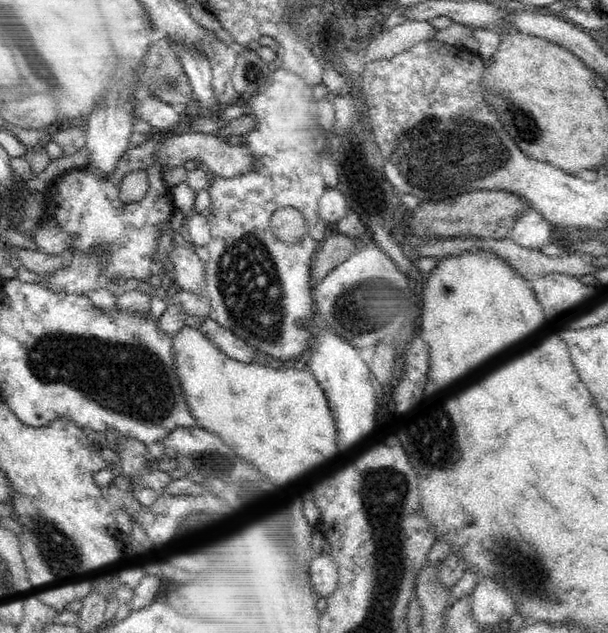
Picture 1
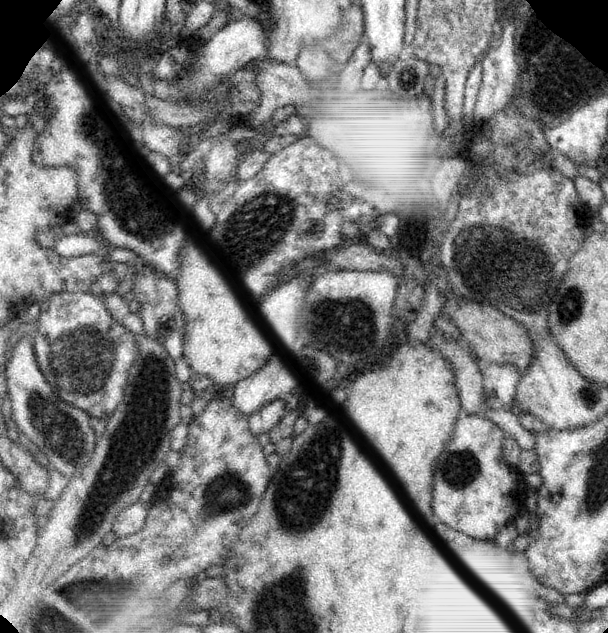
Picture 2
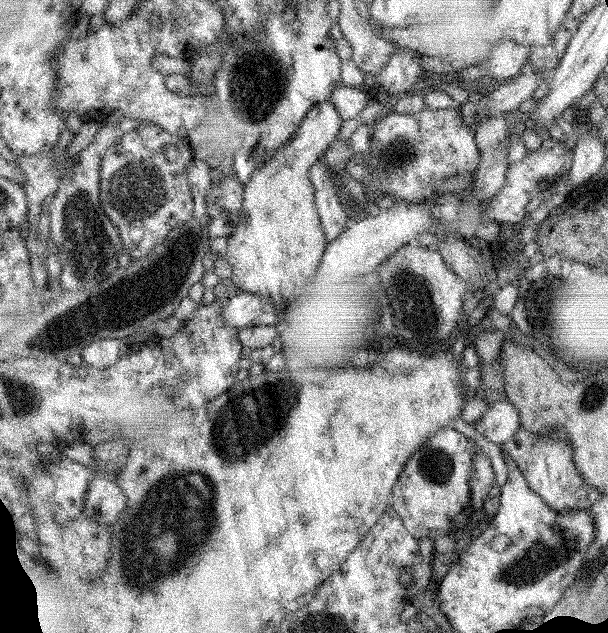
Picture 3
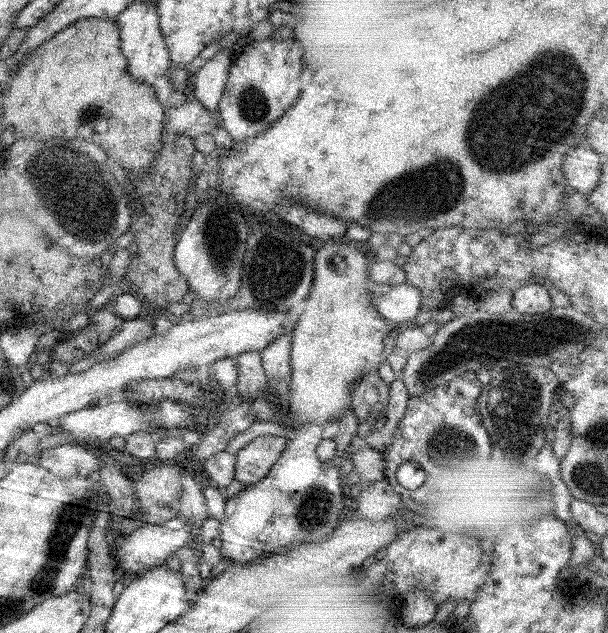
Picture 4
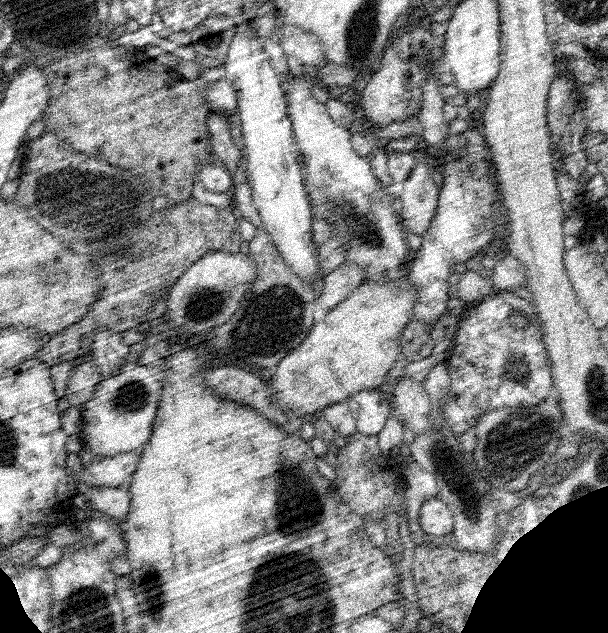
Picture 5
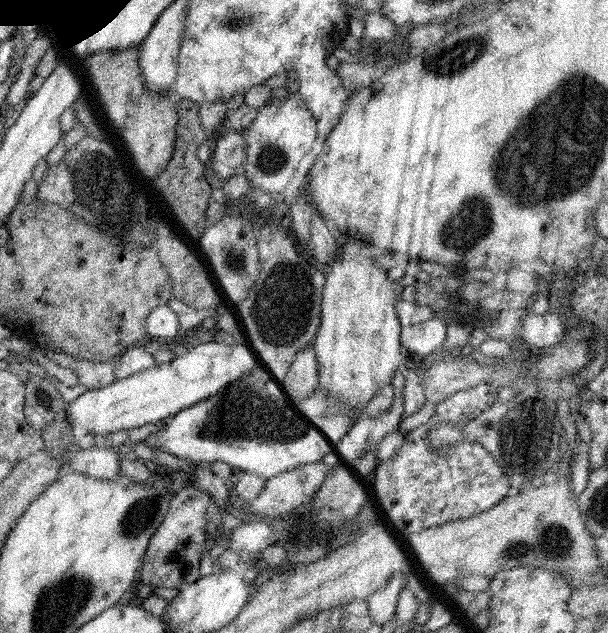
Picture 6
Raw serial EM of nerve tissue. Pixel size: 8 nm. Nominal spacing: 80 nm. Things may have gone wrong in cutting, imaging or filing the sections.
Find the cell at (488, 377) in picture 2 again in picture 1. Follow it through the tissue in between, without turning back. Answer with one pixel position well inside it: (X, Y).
(531, 230)

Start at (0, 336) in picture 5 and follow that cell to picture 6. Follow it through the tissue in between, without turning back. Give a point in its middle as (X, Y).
(160, 51)

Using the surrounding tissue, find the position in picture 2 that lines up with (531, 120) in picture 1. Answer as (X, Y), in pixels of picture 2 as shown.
(583, 293)

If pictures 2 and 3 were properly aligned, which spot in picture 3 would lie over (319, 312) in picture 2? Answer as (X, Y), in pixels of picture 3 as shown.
(393, 266)

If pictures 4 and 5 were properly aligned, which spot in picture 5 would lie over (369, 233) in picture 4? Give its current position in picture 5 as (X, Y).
(293, 422)

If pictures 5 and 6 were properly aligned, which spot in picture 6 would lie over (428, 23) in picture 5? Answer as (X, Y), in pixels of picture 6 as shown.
(151, 590)

